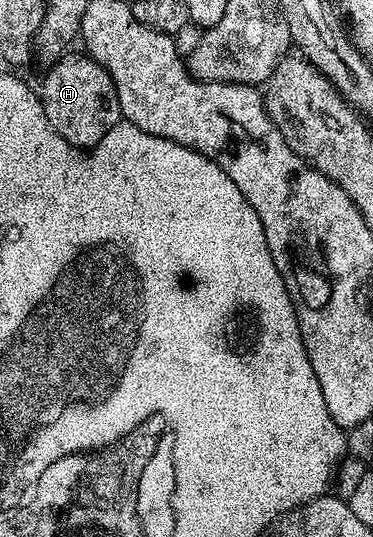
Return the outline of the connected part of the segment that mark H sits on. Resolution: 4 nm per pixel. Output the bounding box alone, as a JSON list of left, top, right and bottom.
[39,51,122,149]

